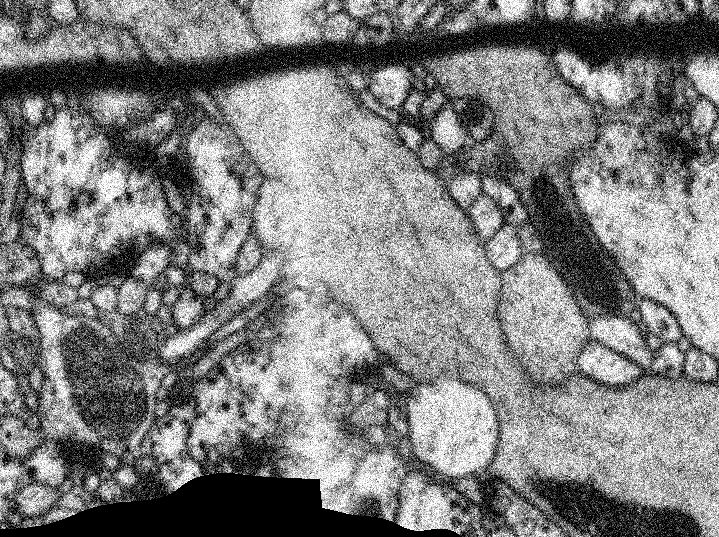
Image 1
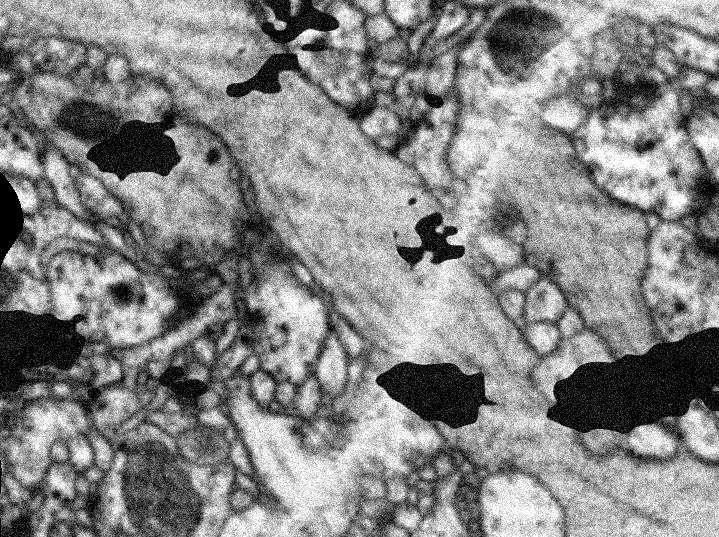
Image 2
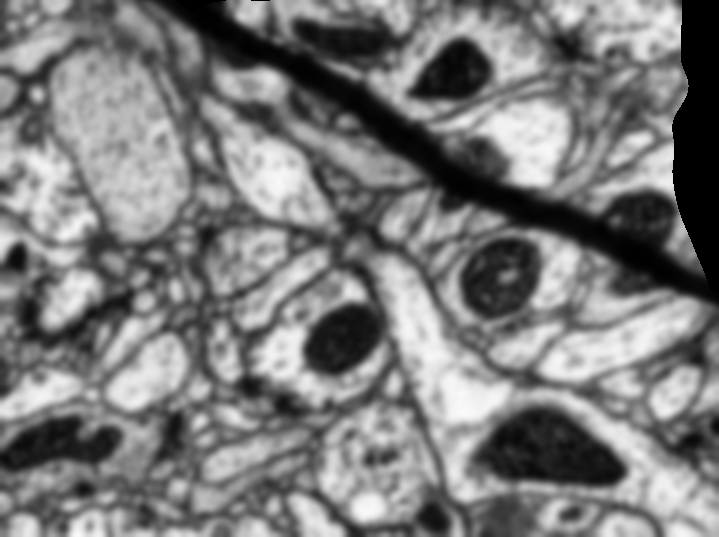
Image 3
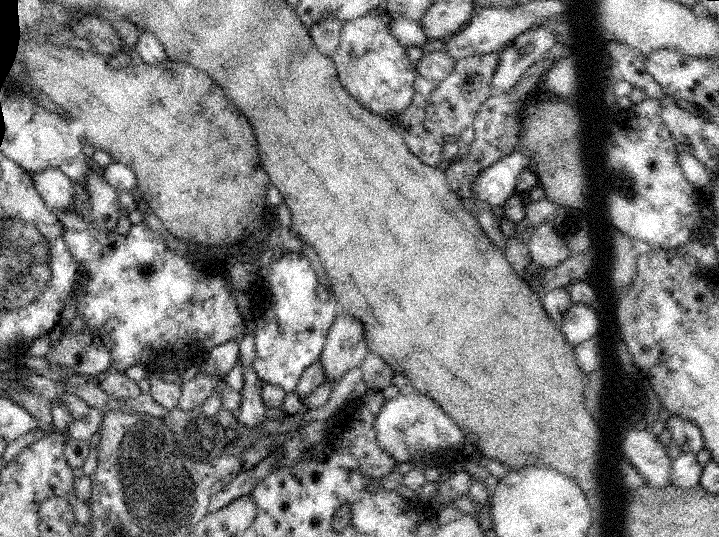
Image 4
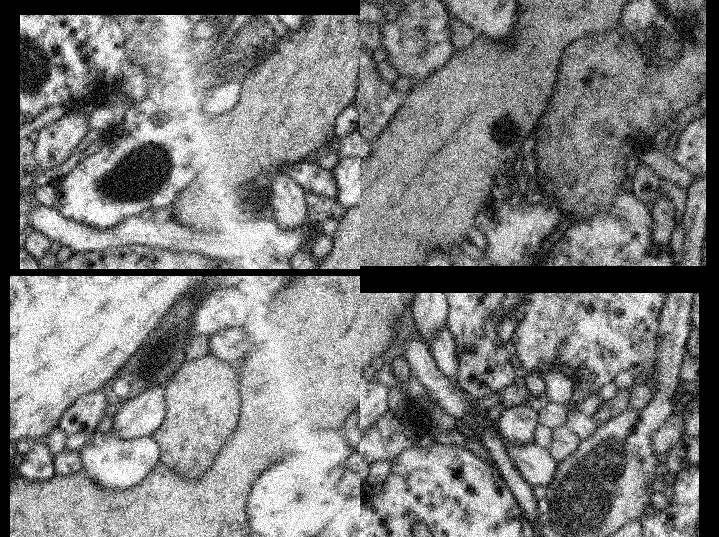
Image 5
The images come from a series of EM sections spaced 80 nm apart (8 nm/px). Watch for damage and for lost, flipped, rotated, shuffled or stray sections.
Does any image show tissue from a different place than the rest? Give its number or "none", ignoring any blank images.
3

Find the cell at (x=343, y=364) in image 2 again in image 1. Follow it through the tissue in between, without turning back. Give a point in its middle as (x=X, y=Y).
(x=276, y=220)

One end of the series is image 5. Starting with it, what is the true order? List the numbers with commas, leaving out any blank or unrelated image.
5, 1, 4, 2

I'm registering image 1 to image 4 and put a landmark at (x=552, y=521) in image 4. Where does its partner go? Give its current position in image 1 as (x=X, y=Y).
(x=465, y=439)

